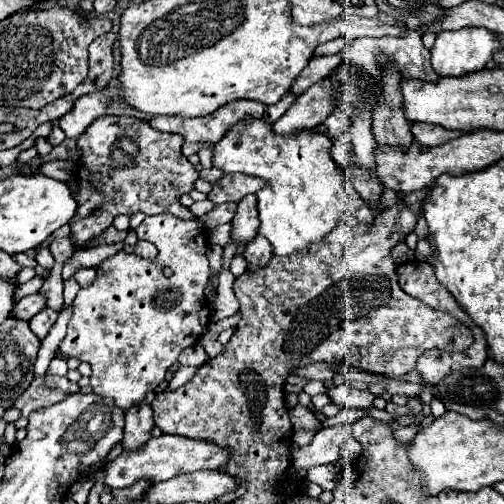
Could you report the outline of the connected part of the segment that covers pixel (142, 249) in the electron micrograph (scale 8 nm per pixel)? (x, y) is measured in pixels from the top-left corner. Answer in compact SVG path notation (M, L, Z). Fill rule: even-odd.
M138 240L138 244L136 244L136 254L142 256L142 258L156 258L158 250L156 250L154 244L150 244L150 242L146 242L146 240Z

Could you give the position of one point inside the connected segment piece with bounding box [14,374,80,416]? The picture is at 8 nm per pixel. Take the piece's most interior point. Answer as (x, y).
(46, 390)

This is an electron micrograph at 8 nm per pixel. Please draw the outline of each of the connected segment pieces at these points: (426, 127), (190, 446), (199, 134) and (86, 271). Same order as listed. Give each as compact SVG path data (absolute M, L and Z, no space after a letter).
M412 124L412 134L422 146L438 146L452 138L458 138L464 132L452 132L448 128L440 128L432 124Z
M162 434L158 438L148 440L148 444L144 444L144 448L136 448L136 452L122 452L114 460L110 460L104 466L104 486L128 488L138 480L162 482L162 480L168 480L178 474L192 474L196 470L218 470L226 462L228 462L228 448L220 448L220 446L208 444L204 440Z
M236 100L218 108L216 112L200 118L182 118L182 116L154 116L148 124L160 132L180 134L186 142L212 142L216 144L226 130L242 120L246 114L260 118L264 114L264 104L252 100Z
M82 268L82 270L76 272L74 278L78 280L80 288L86 288L86 286L90 286L96 280L96 268Z

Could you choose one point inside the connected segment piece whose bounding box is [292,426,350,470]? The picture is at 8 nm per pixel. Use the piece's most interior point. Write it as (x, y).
(325, 448)

